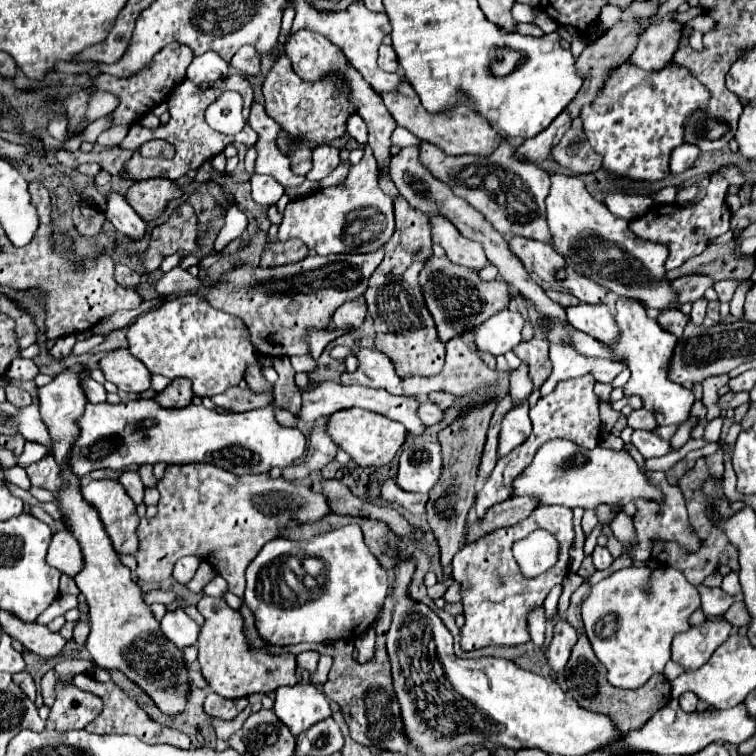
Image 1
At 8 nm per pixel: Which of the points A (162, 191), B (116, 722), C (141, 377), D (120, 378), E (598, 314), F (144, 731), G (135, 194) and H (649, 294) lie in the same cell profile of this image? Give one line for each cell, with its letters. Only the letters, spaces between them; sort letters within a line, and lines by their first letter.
A G
B F
C D
E
H

